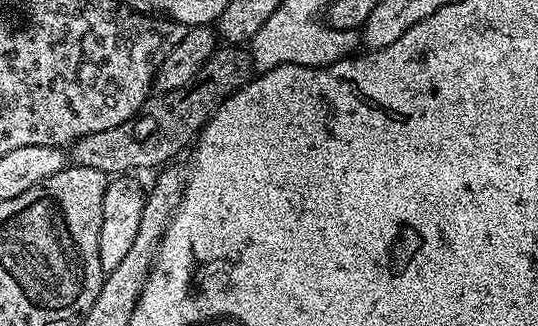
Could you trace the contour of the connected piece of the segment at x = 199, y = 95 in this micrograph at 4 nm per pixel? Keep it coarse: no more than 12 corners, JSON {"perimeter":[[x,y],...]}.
{"perimeter":[[218,46],[187,85],[68,148],[121,177],[188,148],[254,75],[244,46]]}

